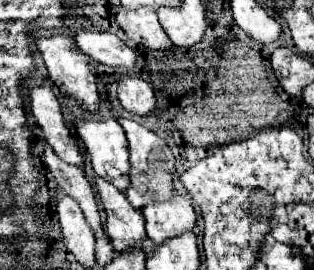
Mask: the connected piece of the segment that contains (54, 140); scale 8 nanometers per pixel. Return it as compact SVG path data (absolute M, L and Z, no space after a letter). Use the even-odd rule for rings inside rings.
M32 88L30 90L30 108L32 114L38 122L38 126L44 132L44 140L48 146L52 146L52 150L56 152L56 156L60 160L64 160L66 164L84 166L84 156L80 152L80 146L76 146L76 140L70 132L70 128L66 126L62 112L60 112L60 104L56 100L56 96L52 94L50 88Z

